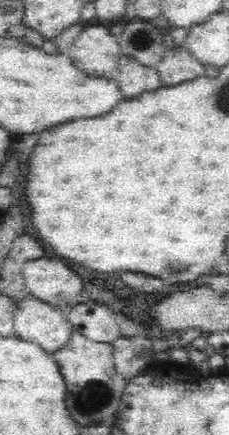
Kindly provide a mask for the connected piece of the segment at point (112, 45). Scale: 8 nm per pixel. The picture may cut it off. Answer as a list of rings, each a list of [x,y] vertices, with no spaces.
[[[101,23],[82,27],[67,54],[75,66],[104,78],[115,78],[121,53],[118,36]]]

